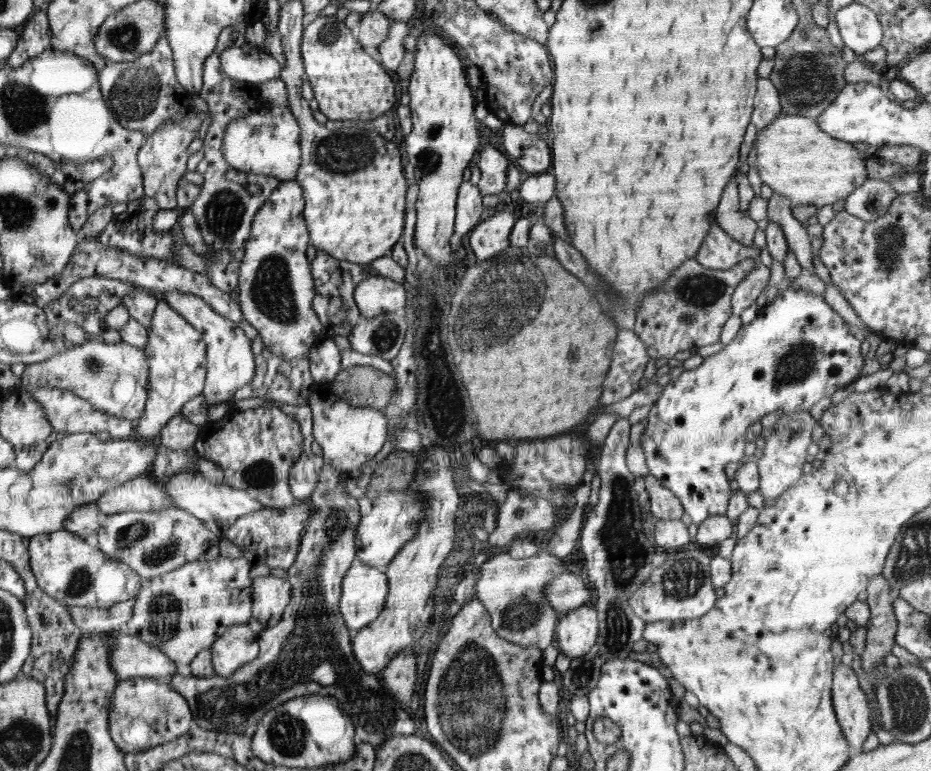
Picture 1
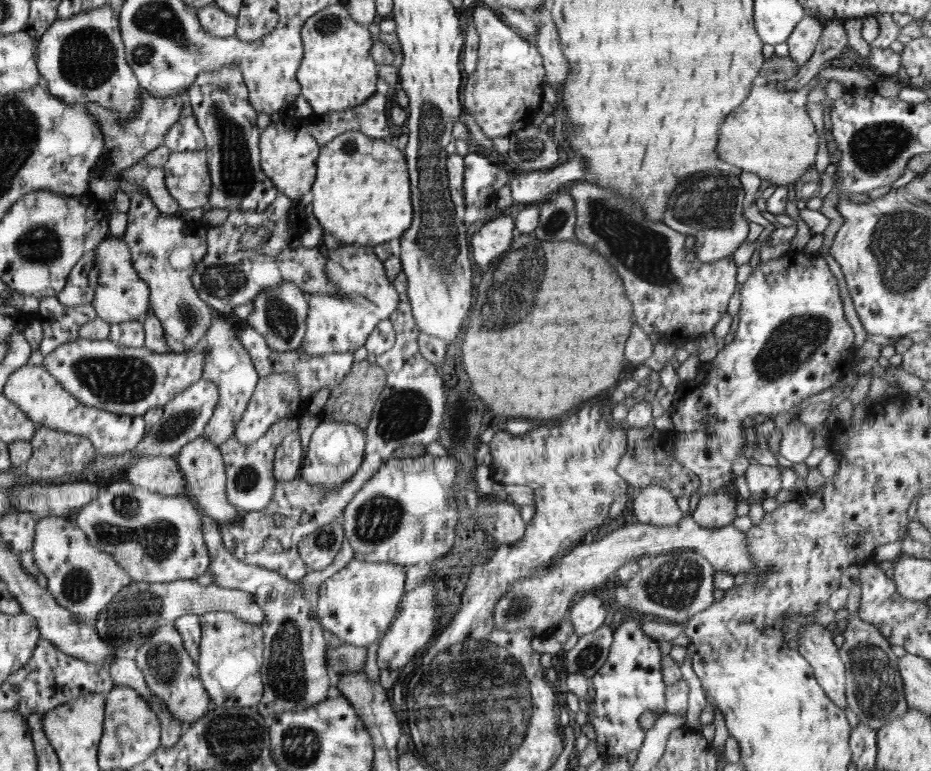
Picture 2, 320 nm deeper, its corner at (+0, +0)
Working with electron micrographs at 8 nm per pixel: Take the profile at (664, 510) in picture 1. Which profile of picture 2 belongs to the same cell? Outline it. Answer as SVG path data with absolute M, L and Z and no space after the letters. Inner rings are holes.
M651 422L641 429L627 426L626 433L627 451L616 465L616 472L626 480L632 491L642 490L646 486L660 486L678 499L698 490L699 477L678 462L673 455L674 431L658 430Z

